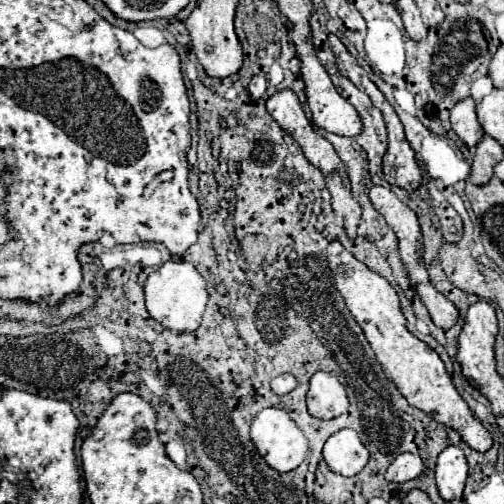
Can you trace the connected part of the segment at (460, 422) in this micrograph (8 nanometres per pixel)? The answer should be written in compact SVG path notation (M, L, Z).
M333 240L327 246L327 260L335 278L335 288L341 292L349 312L363 328L365 338L371 342L371 348L375 350L379 364L383 364L383 372L387 374L389 380L395 382L395 386L405 396L405 400L411 406L433 416L439 424L457 430L463 442L467 442L473 450L487 452L493 446L491 434L473 416L469 404L461 398L461 394L453 386L453 380L447 374L439 354L407 330L407 318L401 312L401 304L395 288L383 276L375 274L363 262L359 262L337 240Z

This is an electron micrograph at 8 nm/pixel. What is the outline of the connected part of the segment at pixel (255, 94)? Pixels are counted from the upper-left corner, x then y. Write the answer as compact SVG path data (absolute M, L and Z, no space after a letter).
M263 74L253 76L251 82L249 82L249 96L251 96L251 100L259 100L259 98L265 94L265 90L267 90L267 80L265 80L265 76L263 76Z

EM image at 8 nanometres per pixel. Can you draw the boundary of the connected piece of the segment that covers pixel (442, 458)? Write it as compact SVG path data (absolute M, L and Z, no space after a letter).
M449 446L439 454L435 466L435 478L439 494L445 500L455 500L463 496L467 480L467 460L457 446Z

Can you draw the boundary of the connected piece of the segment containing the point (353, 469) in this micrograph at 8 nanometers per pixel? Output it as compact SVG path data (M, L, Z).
M345 428L335 432L325 442L323 458L333 472L341 476L355 476L365 468L369 460L369 452L359 440L357 432L351 428Z

